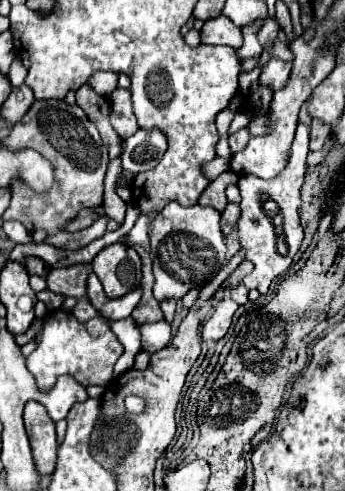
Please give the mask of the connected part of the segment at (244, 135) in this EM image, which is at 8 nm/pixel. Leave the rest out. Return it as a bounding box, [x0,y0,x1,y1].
[228,129,250,155]

